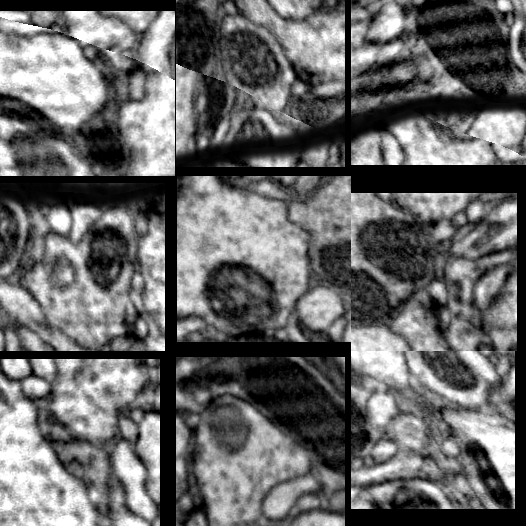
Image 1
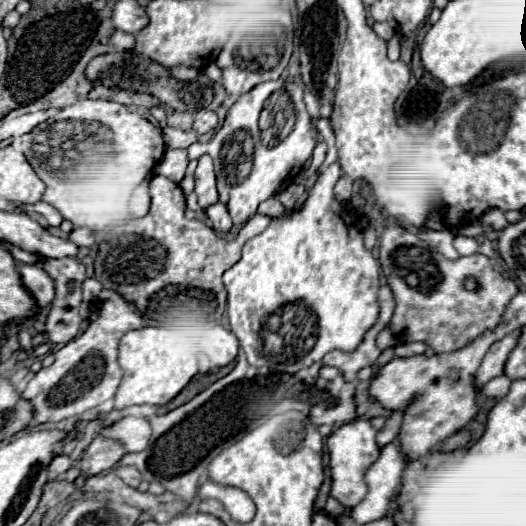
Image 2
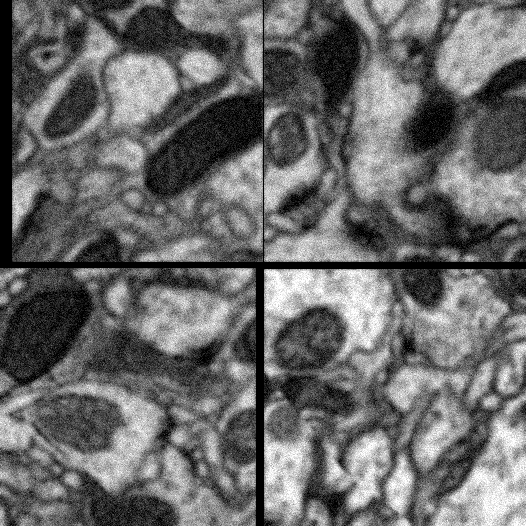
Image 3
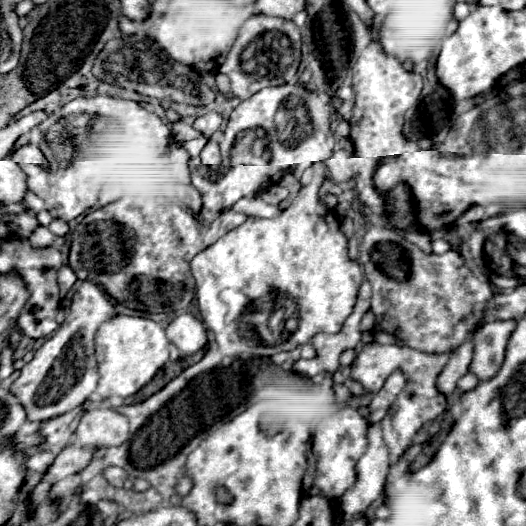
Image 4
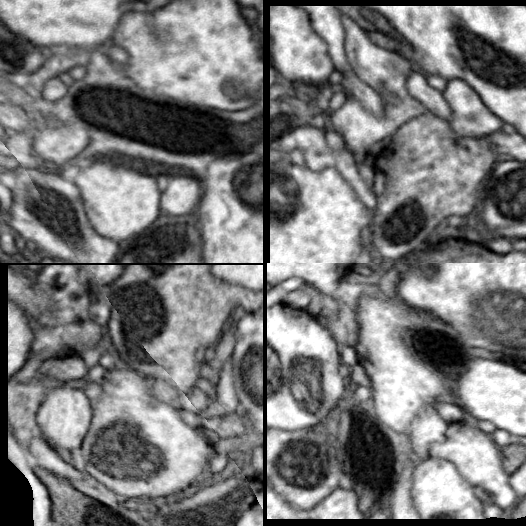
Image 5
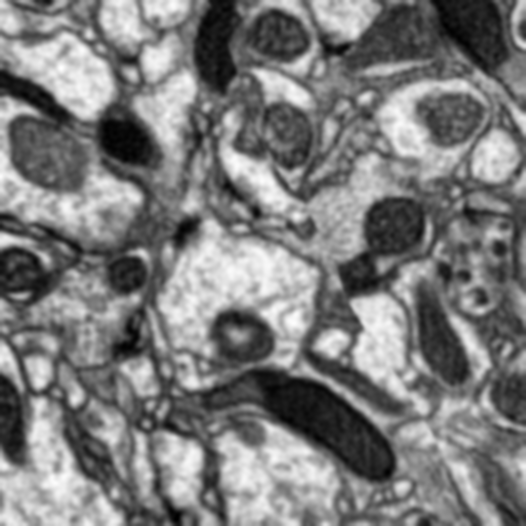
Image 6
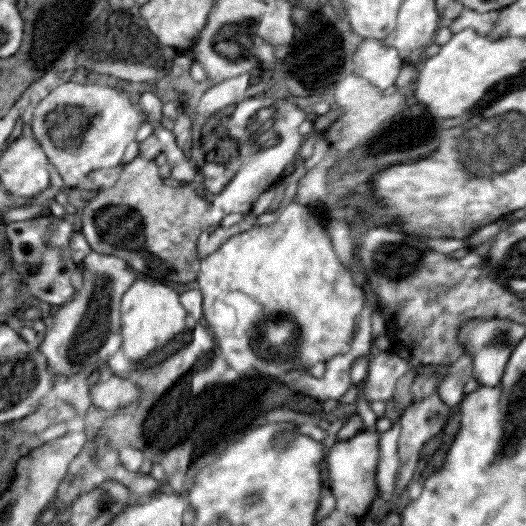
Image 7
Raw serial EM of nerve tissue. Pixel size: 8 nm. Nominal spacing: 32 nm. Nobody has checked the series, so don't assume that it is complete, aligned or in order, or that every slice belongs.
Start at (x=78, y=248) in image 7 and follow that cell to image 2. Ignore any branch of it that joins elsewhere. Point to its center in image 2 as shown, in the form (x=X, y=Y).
(x=89, y=289)

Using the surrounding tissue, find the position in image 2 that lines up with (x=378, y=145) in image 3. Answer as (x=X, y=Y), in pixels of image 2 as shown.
(x=362, y=117)

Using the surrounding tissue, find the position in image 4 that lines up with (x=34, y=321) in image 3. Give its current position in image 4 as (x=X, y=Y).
(x=59, y=28)

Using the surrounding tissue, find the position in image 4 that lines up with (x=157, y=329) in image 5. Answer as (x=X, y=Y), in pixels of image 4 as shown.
(x=121, y=227)

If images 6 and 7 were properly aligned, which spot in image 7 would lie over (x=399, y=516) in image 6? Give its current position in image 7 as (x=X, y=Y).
(x=134, y=489)

